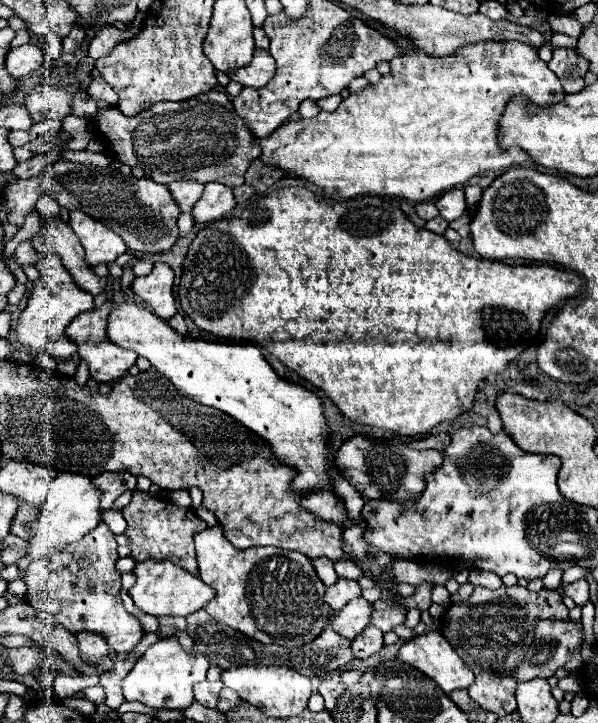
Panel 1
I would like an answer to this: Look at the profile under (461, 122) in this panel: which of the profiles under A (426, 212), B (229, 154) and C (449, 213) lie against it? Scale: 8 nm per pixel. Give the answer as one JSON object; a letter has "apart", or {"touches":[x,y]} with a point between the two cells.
{"A":{"touches":[424,202]},"B":{"touches":[260,148]},"C":{"touches":[446,191]}}

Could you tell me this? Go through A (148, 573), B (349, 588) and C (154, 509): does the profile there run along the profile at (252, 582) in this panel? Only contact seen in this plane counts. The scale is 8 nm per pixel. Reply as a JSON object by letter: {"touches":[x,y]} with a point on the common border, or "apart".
{"A":{"touches":[210,587]},"B":{"touches":[326,601]},"C":{"touches":[195,549]}}

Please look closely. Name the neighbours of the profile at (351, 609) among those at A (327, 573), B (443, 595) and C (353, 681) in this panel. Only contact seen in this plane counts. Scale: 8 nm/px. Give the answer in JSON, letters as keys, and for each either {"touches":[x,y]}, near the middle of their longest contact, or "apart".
{"A":"apart","B":"apart","C":"apart"}

